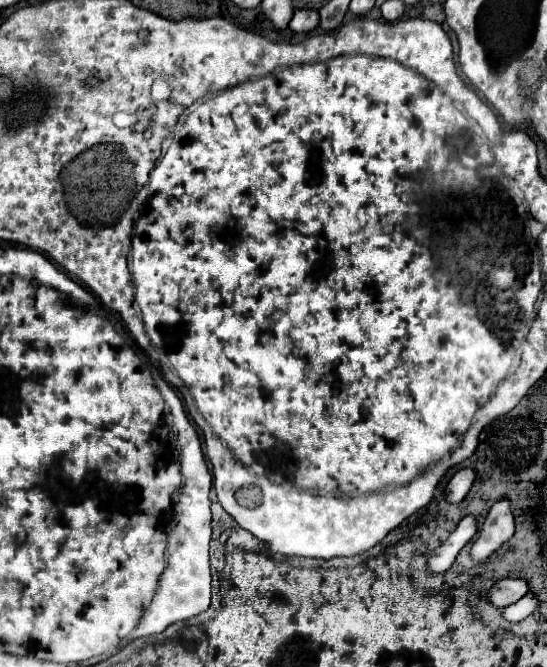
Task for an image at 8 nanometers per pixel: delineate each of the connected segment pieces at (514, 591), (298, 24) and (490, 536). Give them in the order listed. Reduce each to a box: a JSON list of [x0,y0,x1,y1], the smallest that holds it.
[[490,578,528,608],[290,8,318,32],[470,500,514,562]]

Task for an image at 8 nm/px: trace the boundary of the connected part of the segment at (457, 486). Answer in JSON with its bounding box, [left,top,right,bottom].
[446,468,474,504]

